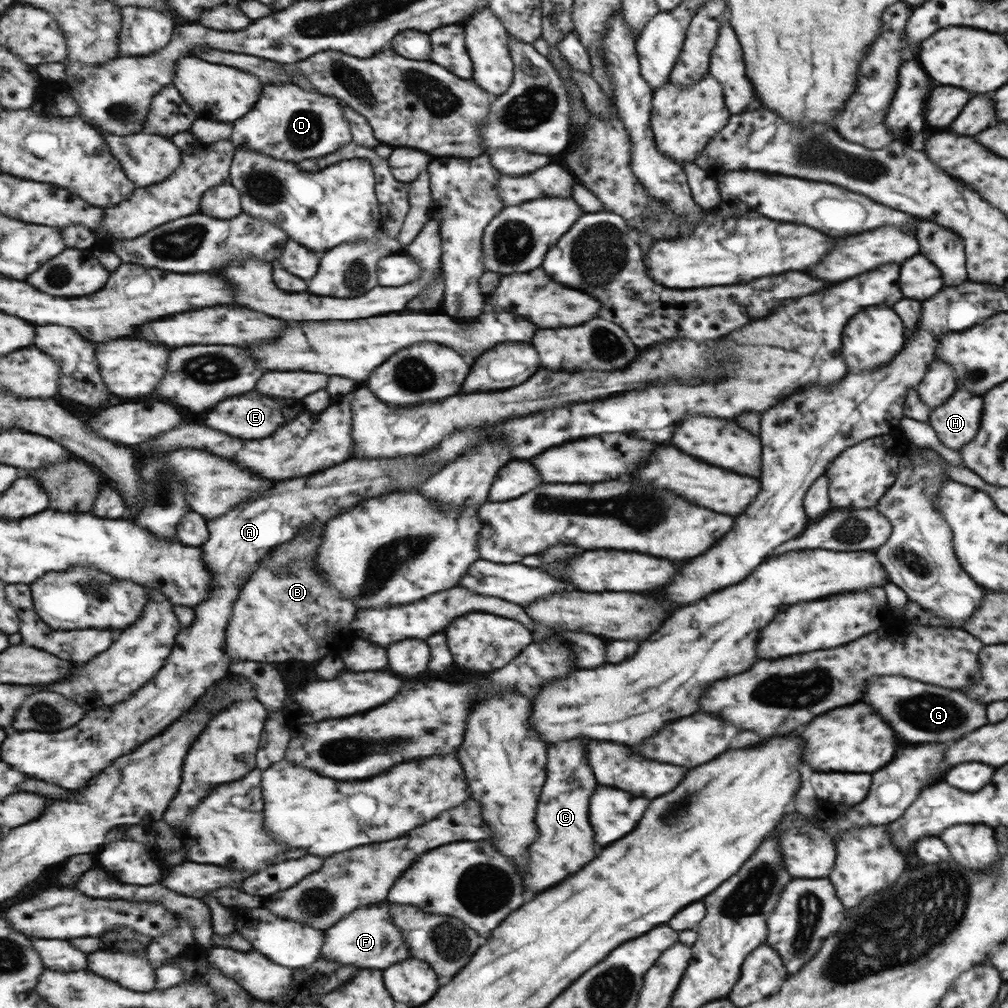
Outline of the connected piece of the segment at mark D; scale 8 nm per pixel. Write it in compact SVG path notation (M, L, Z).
M292 82L288 85L265 85L253 110L234 123L234 133L230 139L236 148L255 150L291 162L331 155L354 141L351 125L336 97L323 95L321 92L309 92Z

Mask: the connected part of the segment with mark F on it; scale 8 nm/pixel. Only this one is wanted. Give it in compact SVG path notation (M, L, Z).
M389 901L379 903L375 908L370 905L357 909L353 916L347 916L345 920L341 920L341 924L325 932L327 940L323 944L321 956L339 964L357 964L361 968L379 968L379 970L385 970L401 960L411 958L403 934L399 928L395 928L389 910L391 910Z

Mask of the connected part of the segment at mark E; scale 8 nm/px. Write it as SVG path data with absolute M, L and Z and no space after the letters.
M251 392L251 394L245 394L245 396L233 396L233 398L217 404L217 408L209 410L207 424L211 428L221 430L221 432L229 432L231 436L237 436L237 438L259 440L259 438L271 436L279 426L287 424L287 414L285 414L287 404L297 406L295 402L279 402L277 398L273 400L269 396L261 396L259 392Z

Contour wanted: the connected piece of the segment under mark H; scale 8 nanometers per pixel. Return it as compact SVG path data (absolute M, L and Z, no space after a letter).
M957 387L949 399L930 410L927 424L943 447L959 452L976 437L983 406L981 396Z

